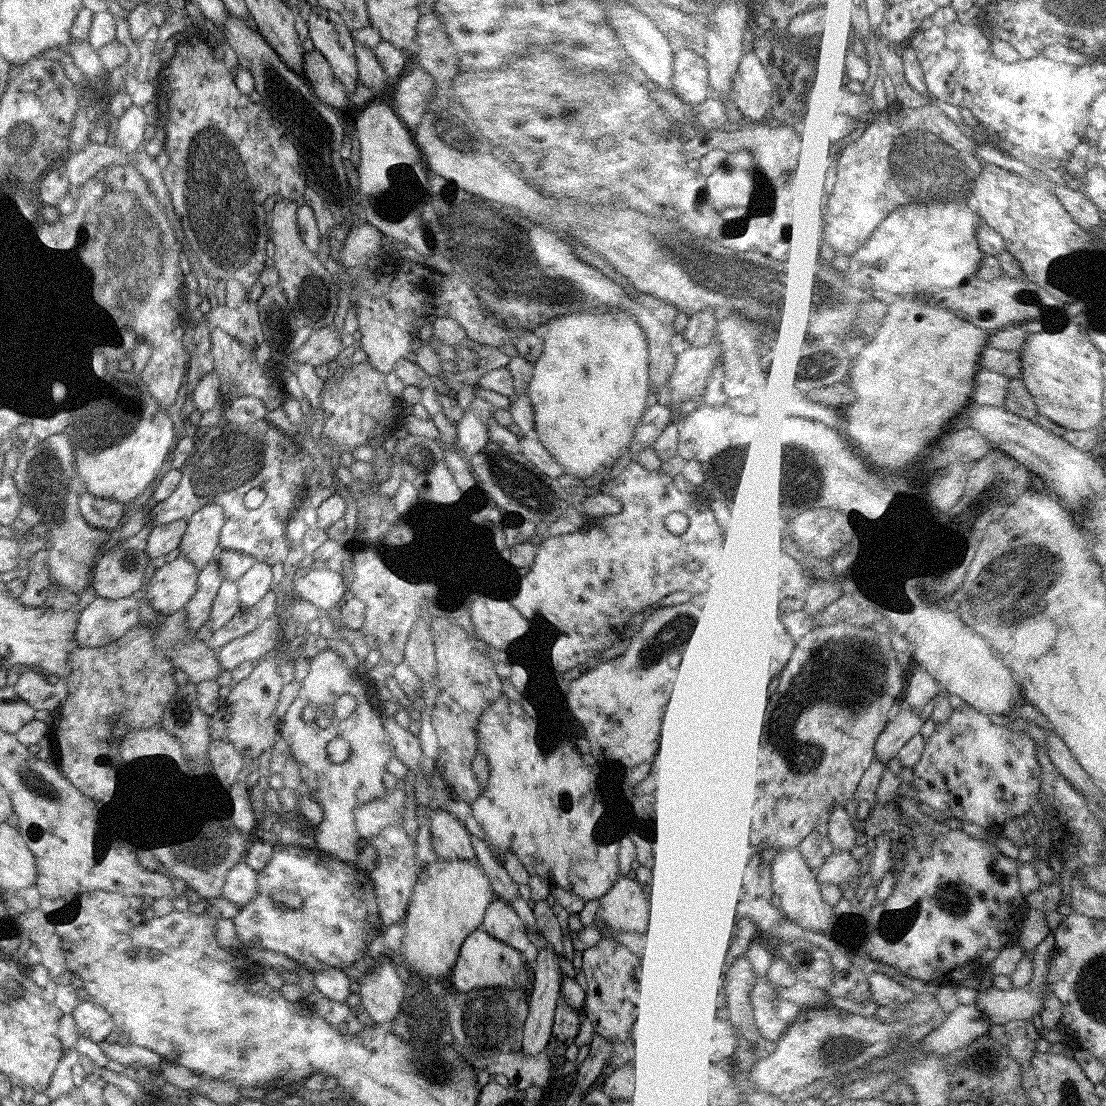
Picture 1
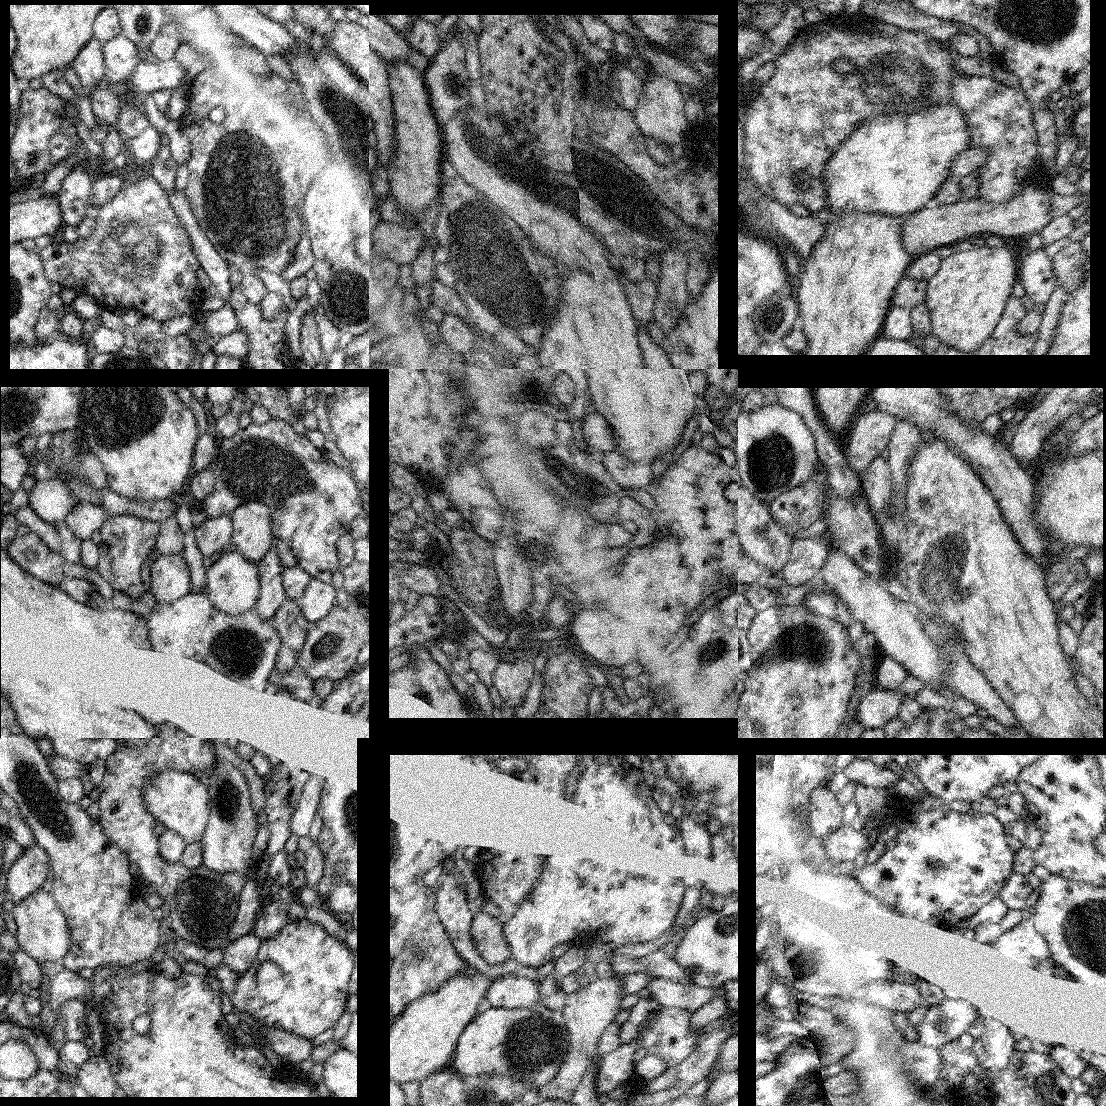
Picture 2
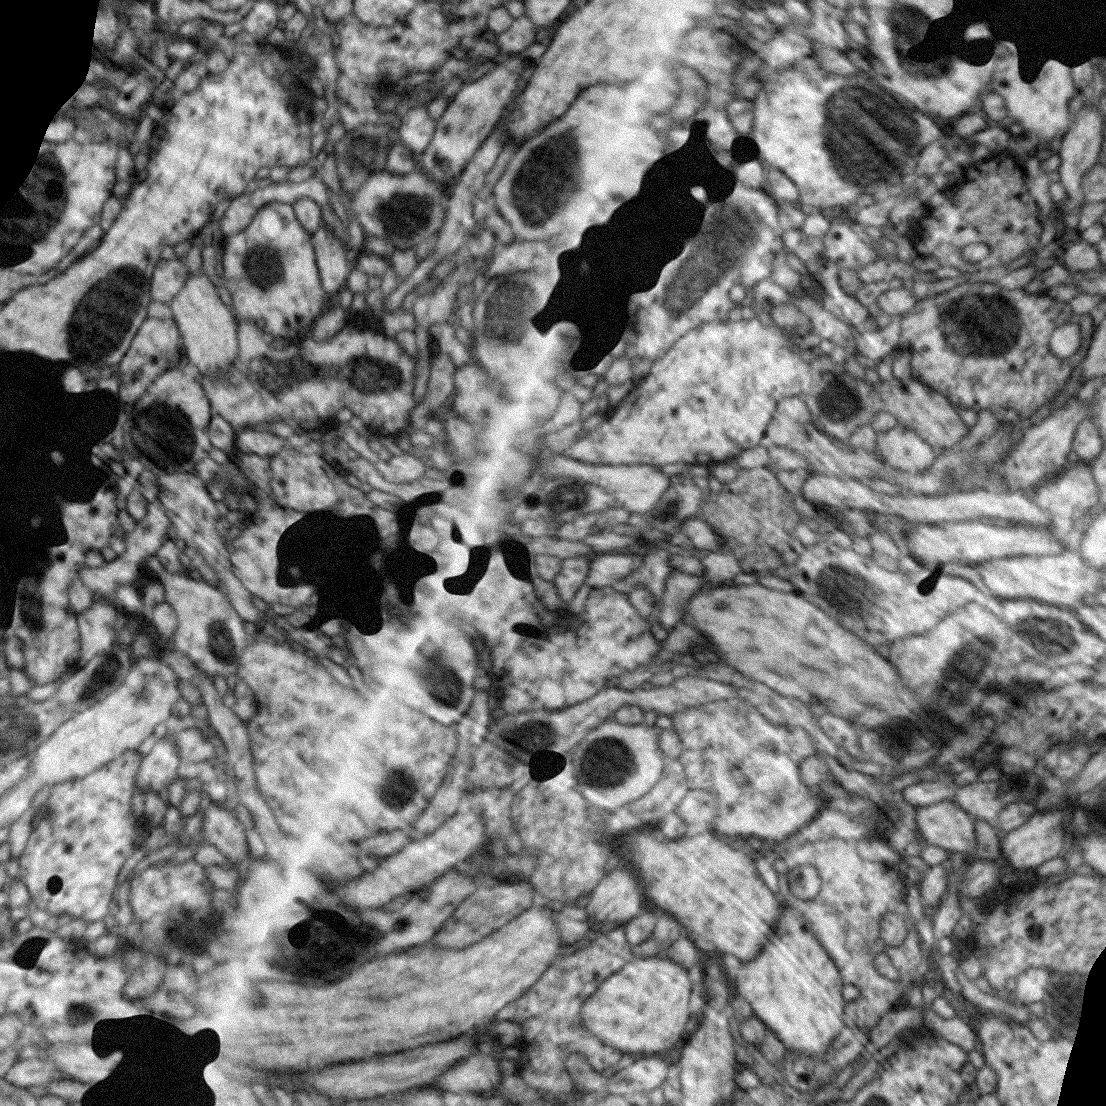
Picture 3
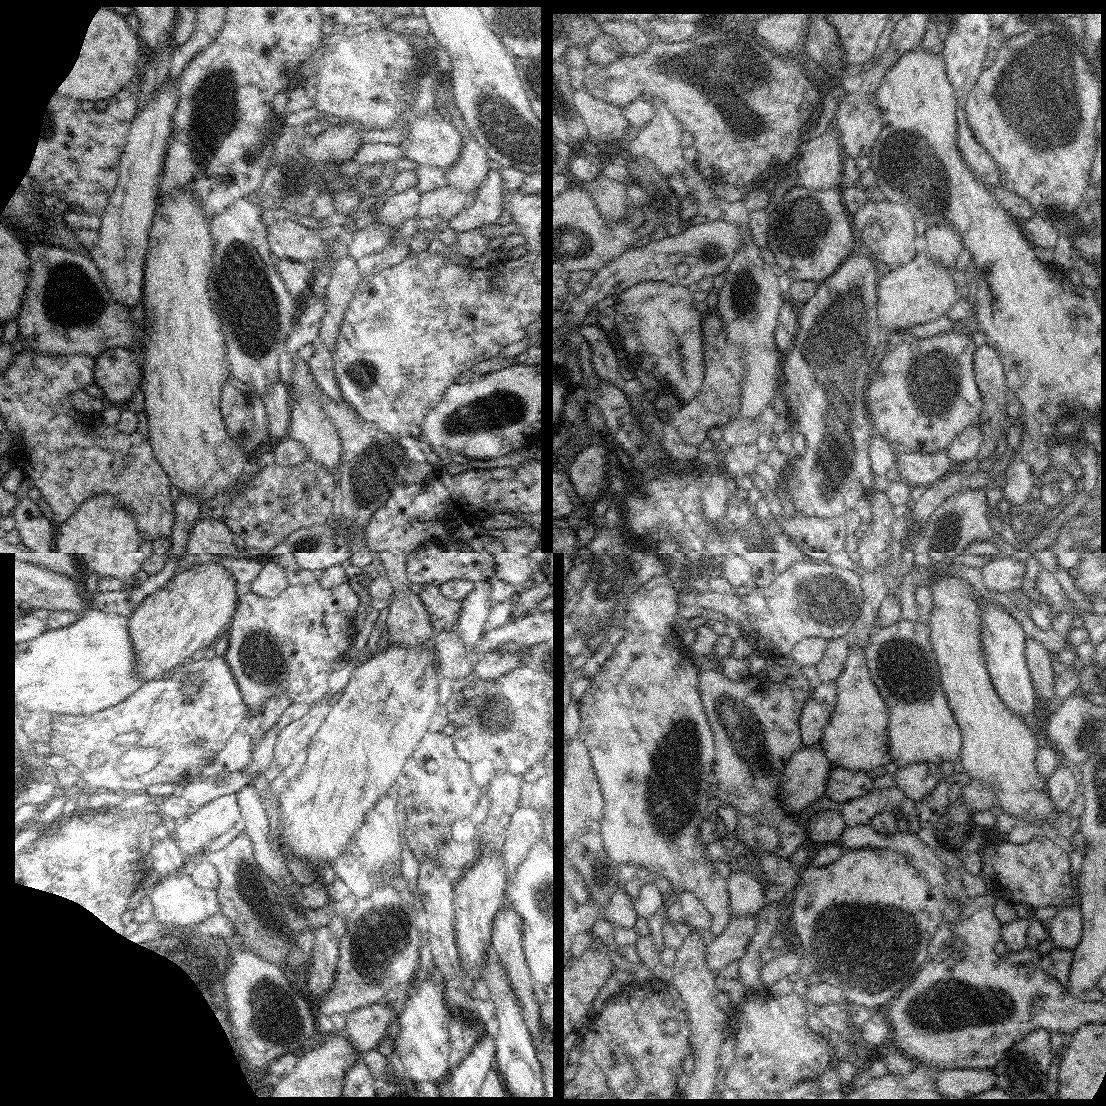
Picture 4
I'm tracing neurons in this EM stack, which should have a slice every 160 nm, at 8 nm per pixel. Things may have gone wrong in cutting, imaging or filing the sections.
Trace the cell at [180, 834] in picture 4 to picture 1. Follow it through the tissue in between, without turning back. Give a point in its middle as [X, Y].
[736, 182]

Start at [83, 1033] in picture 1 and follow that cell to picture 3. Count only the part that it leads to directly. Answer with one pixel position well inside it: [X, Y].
[262, 18]

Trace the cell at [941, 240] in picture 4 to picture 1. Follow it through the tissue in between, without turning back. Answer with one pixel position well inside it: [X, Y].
[382, 992]

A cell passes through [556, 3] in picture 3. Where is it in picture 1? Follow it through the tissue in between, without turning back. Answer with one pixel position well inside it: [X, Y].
[34, 689]

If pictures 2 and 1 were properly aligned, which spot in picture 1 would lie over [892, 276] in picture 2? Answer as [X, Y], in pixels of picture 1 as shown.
[966, 343]

